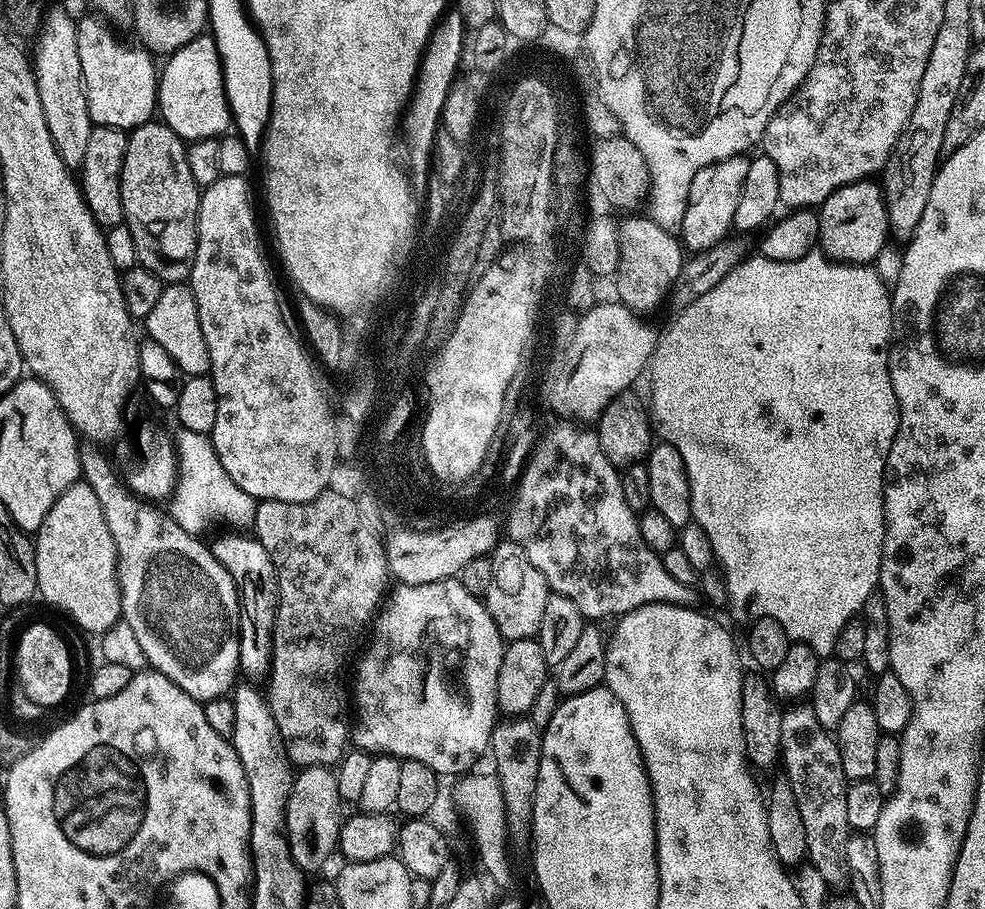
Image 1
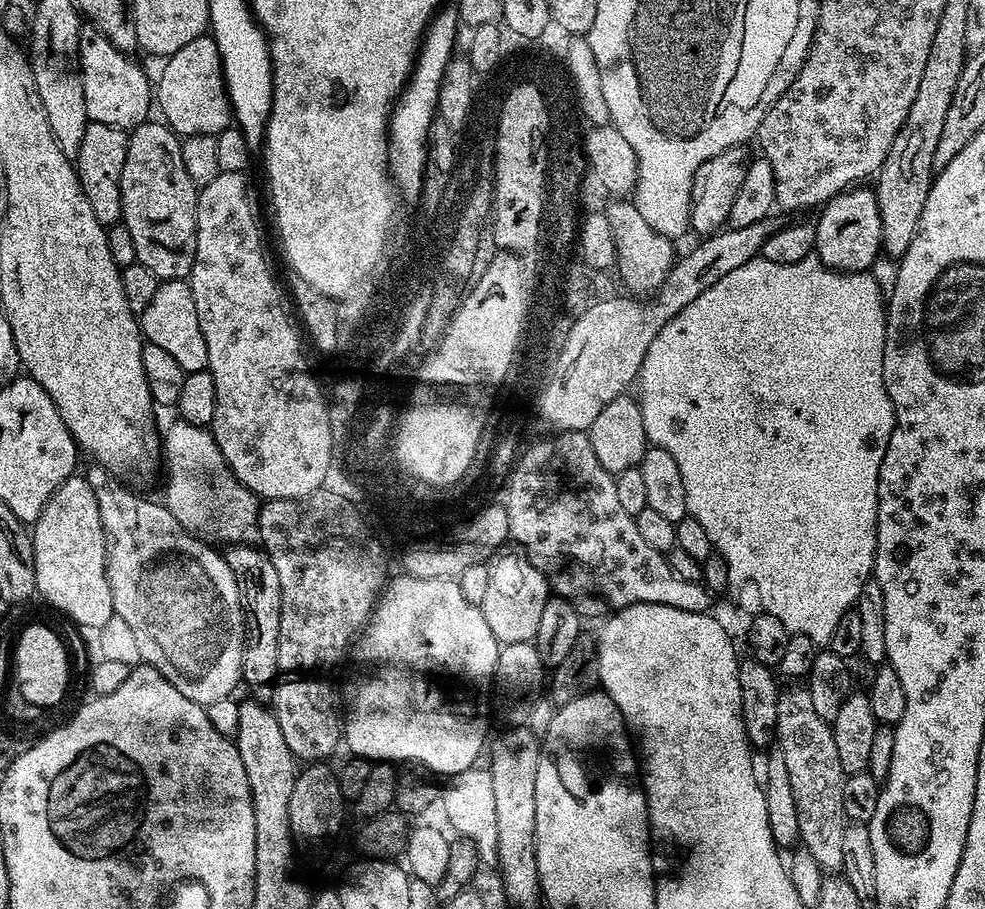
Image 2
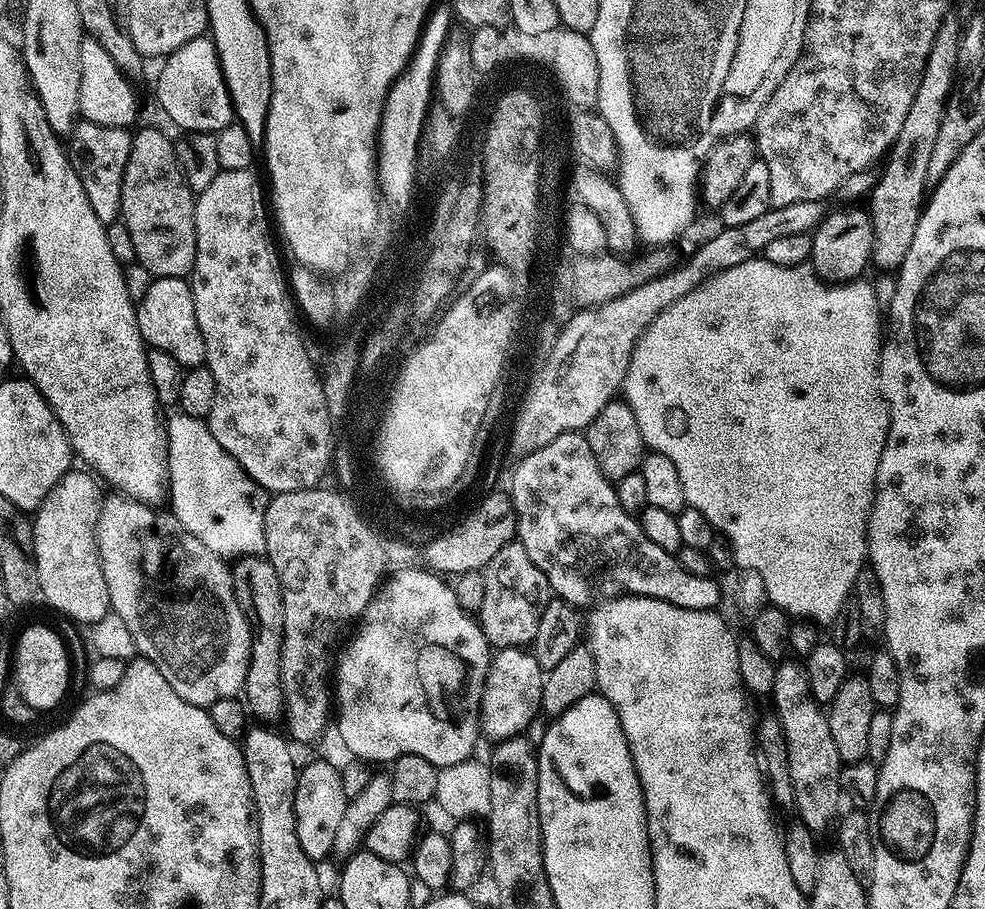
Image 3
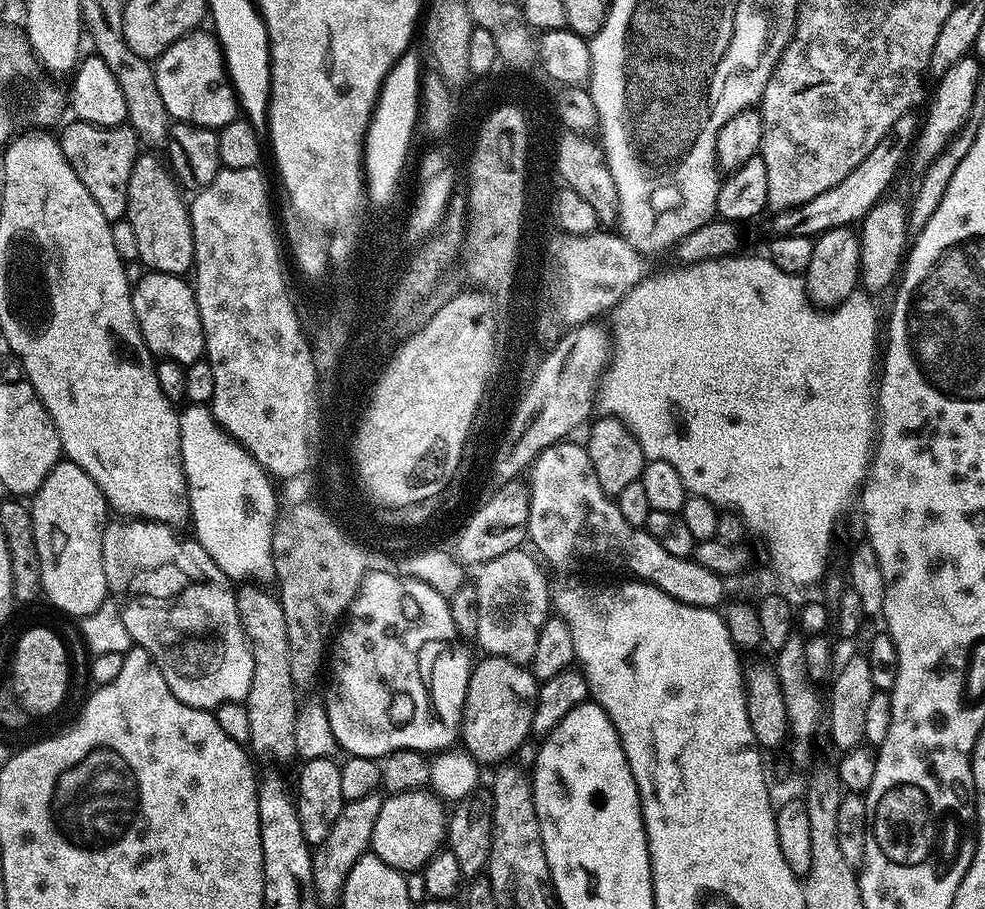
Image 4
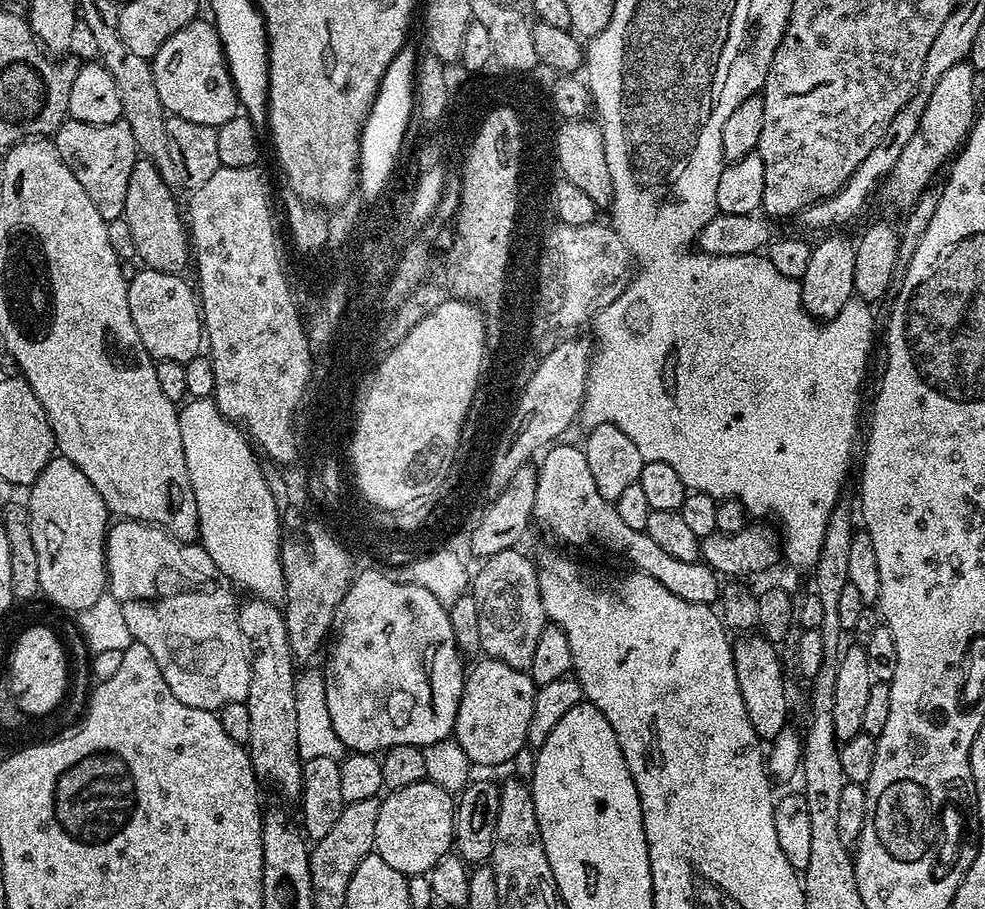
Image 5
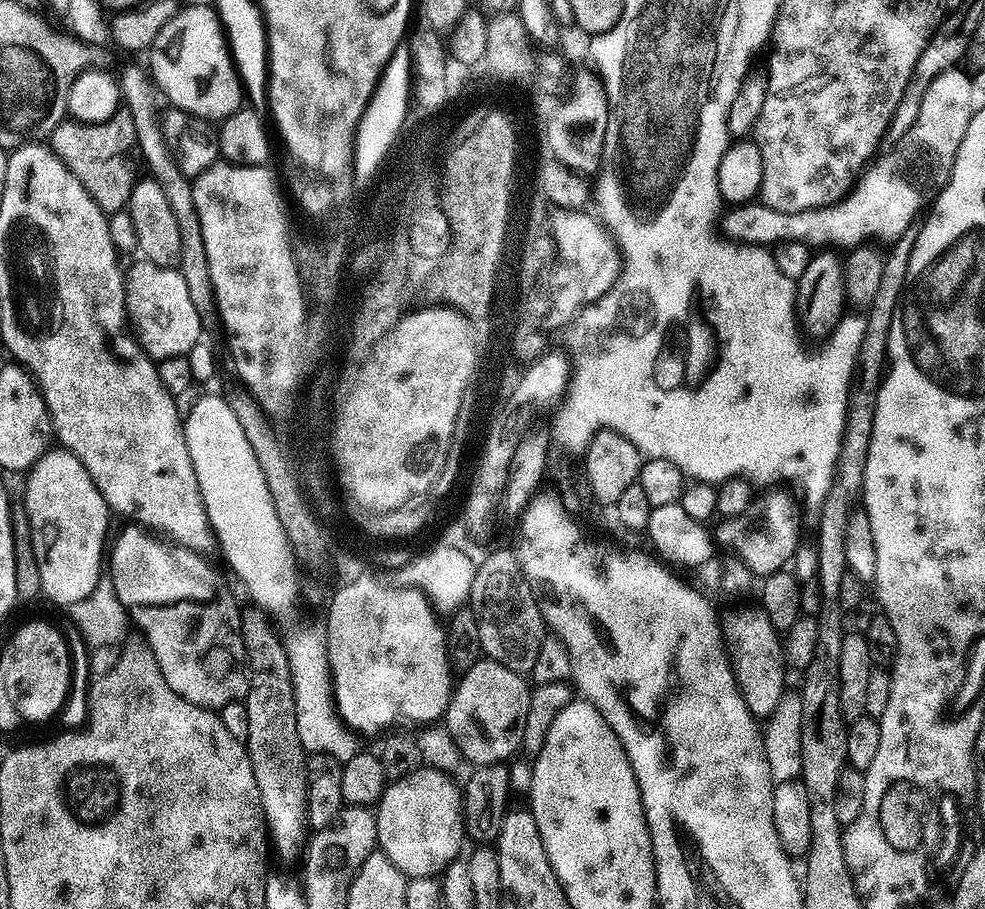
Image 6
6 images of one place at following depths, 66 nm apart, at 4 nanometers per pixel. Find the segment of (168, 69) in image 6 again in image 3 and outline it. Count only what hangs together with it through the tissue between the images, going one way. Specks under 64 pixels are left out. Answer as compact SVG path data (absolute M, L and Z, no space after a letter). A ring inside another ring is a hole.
M199 38L188 41L180 49L174 50L160 65L160 77L156 80L156 96L160 99L160 108L180 127L180 130L193 132L221 132L226 125L233 123L233 103L224 81L223 70L220 66L219 54L215 42L211 38Z

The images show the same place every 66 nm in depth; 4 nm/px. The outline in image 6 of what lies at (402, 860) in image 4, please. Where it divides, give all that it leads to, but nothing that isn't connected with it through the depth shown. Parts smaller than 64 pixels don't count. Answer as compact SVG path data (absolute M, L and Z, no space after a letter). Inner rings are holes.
M421 766L415 768L410 774L406 774L400 780L391 781L385 787L384 792L380 796L380 803L375 805L374 811L376 813L376 825L378 826L378 838L376 839L379 851L386 854L386 858L390 858L390 862L394 862L394 866L398 866L398 870L402 870L402 874L409 878L426 879L428 877L439 877L444 869L452 865L453 860L461 855L460 847L466 841L465 825L464 825L464 797L462 795L461 785L455 784L452 781L453 777L449 773L441 771L439 768L429 768Z

